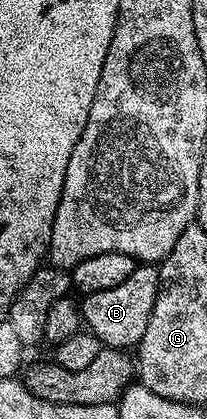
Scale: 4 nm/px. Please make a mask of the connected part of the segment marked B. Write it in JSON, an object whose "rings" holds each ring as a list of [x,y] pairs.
{"rings":[[[154,265],[135,266],[132,277],[127,277],[121,285],[113,289],[100,289],[100,293],[92,293],[81,300],[80,310],[85,330],[94,334],[106,349],[134,349],[144,337],[144,329],[148,329],[148,317],[152,317],[152,309],[158,296],[158,267]]]}

